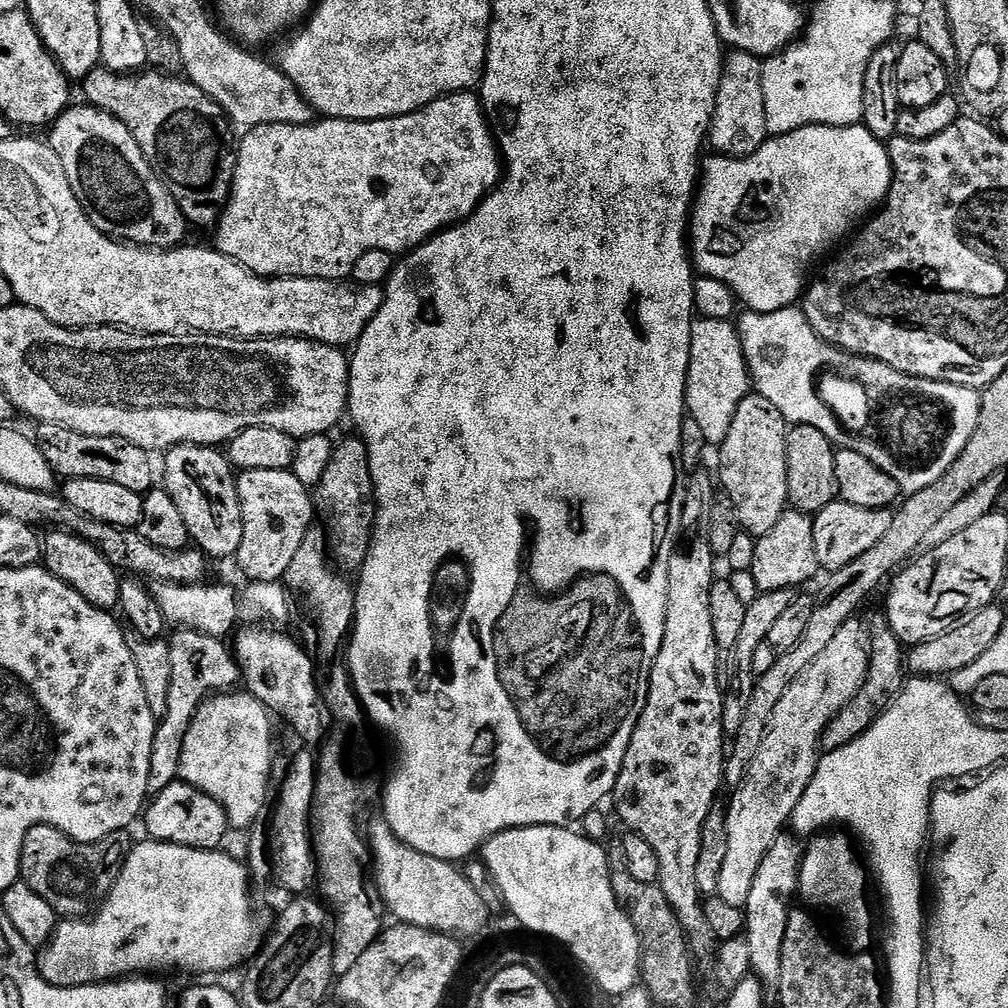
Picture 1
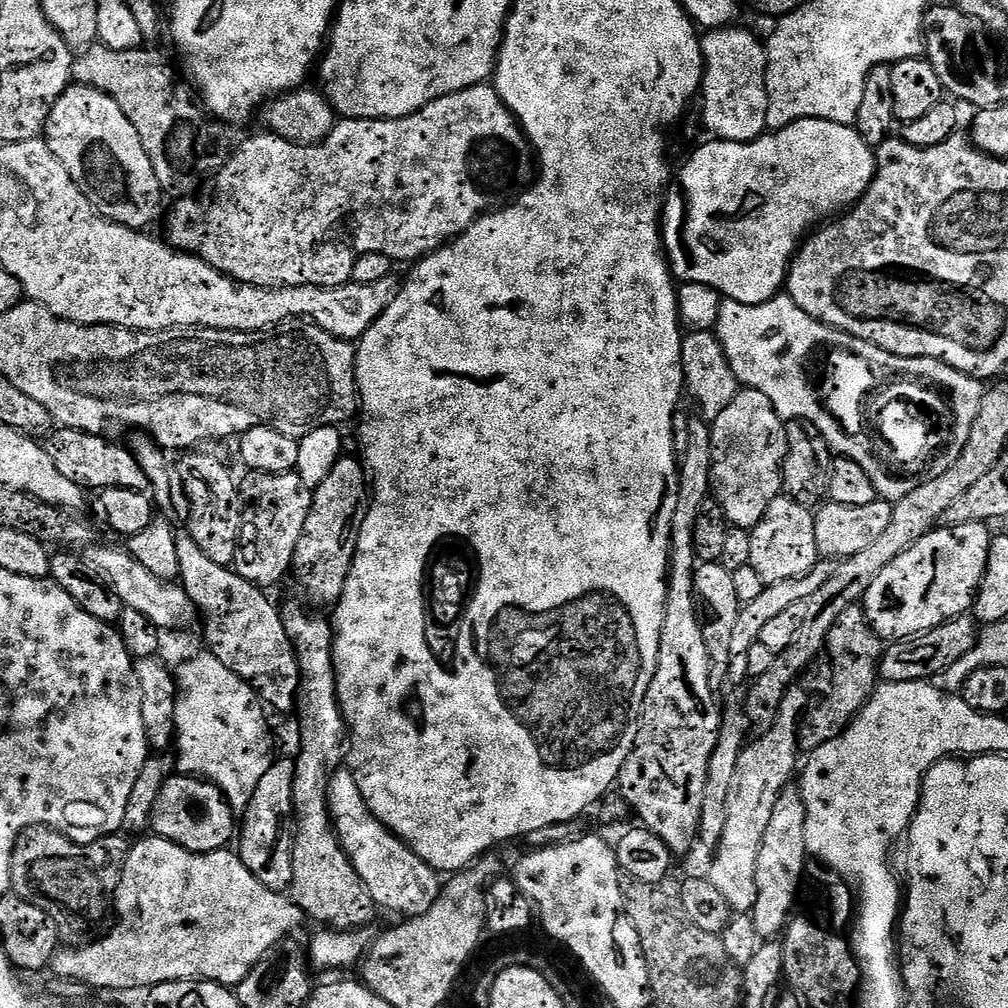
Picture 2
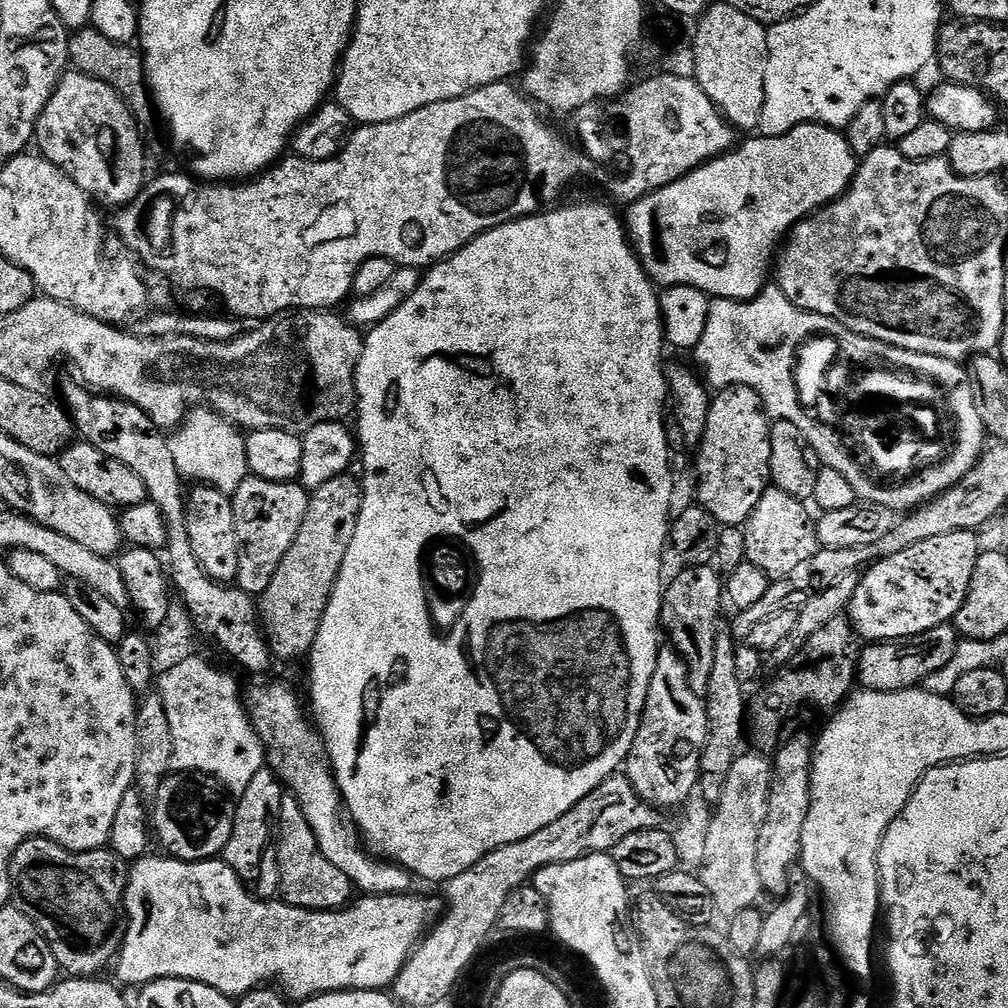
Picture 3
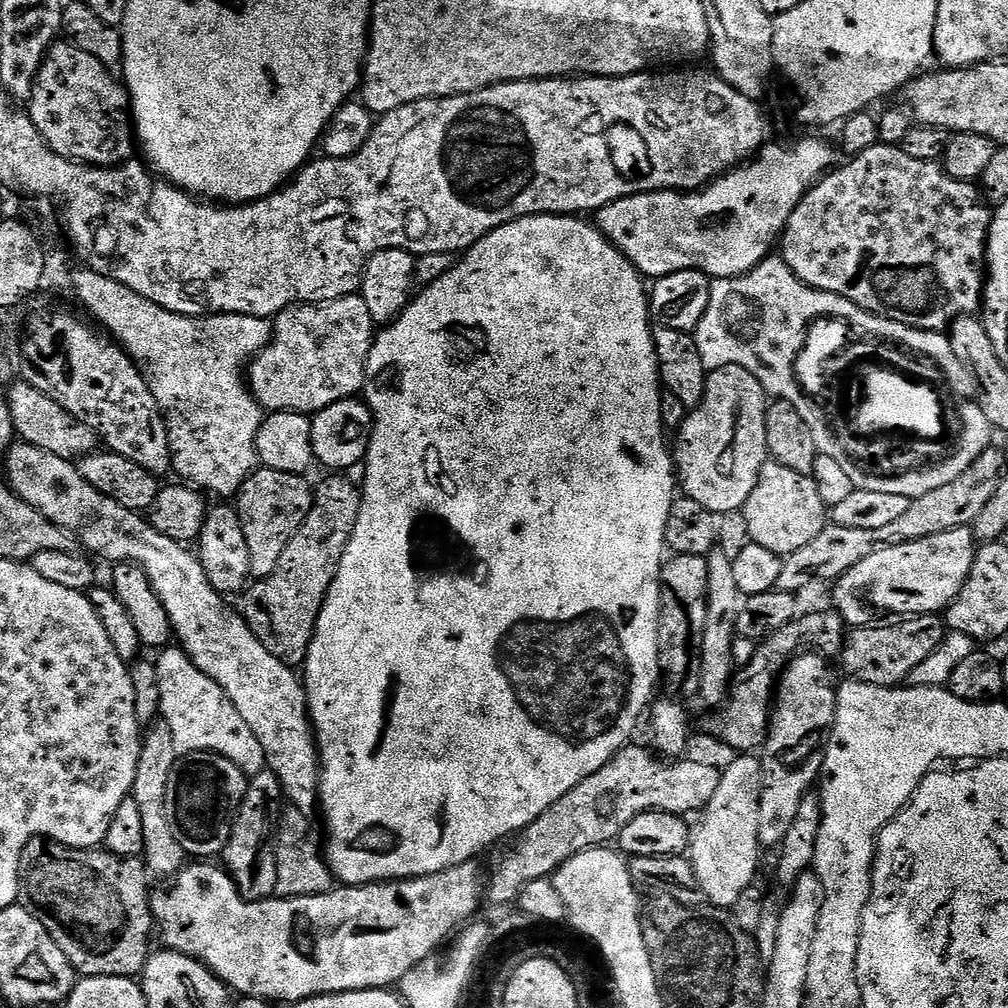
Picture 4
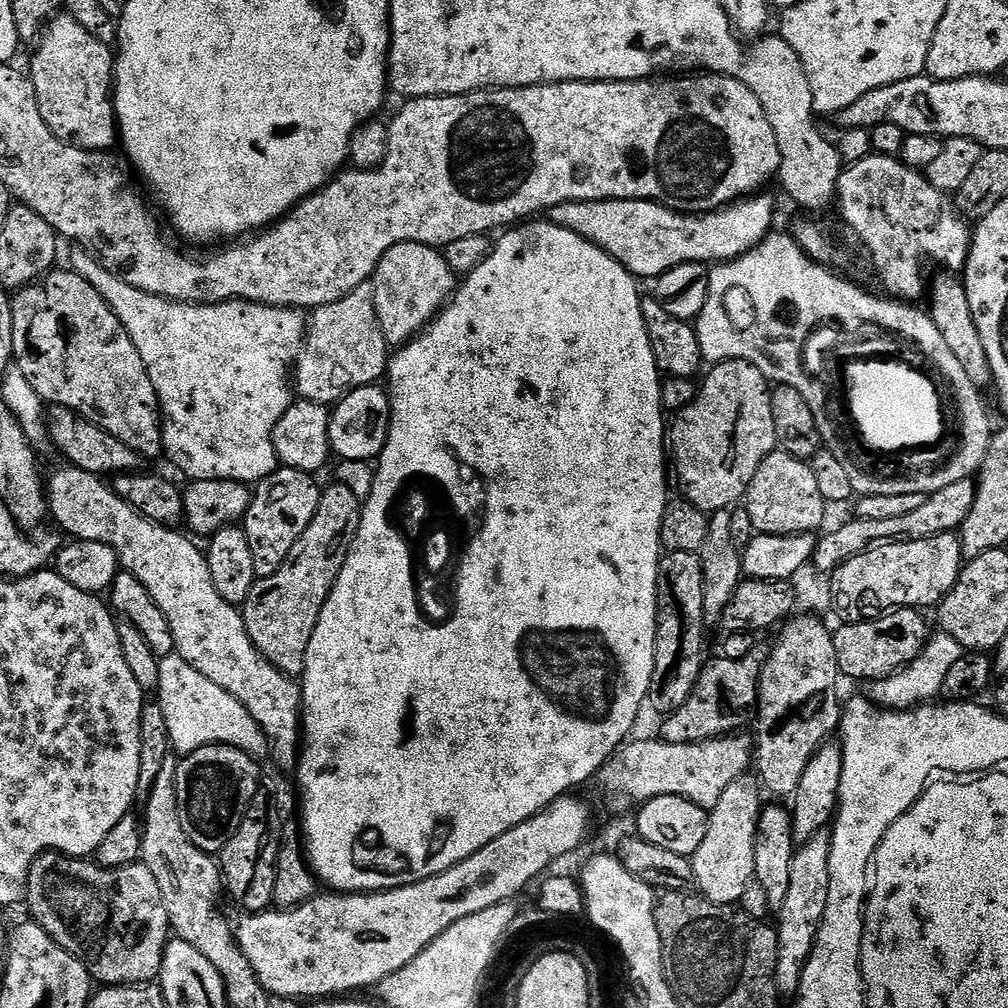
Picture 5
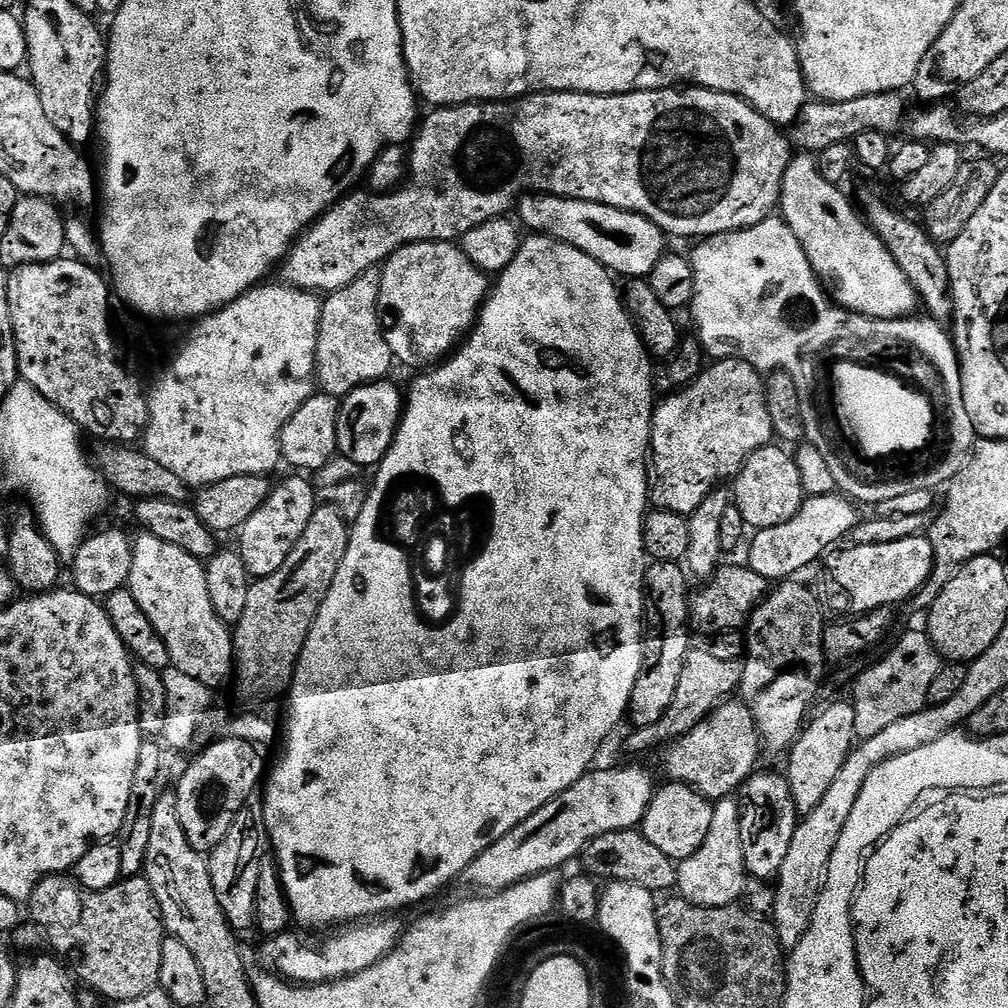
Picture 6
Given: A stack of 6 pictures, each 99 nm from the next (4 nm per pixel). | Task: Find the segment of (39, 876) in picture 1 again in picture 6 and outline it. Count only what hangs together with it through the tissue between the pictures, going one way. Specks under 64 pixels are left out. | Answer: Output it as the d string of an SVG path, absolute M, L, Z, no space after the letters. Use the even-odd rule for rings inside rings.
M56 874L44 877L30 901L35 923L56 947L55 955L67 961L98 995L113 1002L136 1000L153 991L160 983L166 933L147 878L129 876L101 892L87 892L79 886L60 888L60 880Z

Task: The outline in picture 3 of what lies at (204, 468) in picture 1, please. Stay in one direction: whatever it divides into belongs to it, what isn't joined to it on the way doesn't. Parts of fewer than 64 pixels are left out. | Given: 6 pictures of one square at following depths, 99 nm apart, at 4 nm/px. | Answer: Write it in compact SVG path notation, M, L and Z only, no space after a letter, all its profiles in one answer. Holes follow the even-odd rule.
M200 486L188 504L188 529L192 549L215 580L232 582L242 568L242 529L233 497L221 488Z

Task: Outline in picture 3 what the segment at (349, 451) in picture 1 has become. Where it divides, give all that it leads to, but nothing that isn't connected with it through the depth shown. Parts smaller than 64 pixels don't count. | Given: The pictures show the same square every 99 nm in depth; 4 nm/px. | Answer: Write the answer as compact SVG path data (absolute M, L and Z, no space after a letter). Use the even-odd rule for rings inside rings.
M352 474L330 478L330 482L311 493L302 530L298 530L294 546L286 550L286 558L276 573L265 583L268 585L264 588L264 600L262 596L262 624L269 636L271 651L279 659L281 656L292 660L311 653L346 552L350 550L350 542L354 542L363 501L363 483Z

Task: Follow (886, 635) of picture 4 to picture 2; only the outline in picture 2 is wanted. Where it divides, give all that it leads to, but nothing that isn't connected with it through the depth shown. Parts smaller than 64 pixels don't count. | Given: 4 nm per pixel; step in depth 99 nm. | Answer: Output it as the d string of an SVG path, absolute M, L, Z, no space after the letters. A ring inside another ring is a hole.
M965 614L956 617L955 620L949 620L948 623L938 626L934 630L922 633L921 636L909 636L907 640L891 641L884 649L884 656L880 659L880 680L889 684L898 682L914 682L915 680L931 681L933 676L940 672L945 672L958 658L970 654L970 650L976 645L978 635L978 624L971 615Z

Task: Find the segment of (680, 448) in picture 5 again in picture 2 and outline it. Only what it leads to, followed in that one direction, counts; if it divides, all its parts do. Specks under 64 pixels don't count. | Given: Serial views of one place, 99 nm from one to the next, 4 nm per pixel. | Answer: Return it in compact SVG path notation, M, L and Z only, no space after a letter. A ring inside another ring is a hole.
M740 388L732 402L720 414L716 420L711 421L712 429L712 491L719 511L725 521L732 528L751 530L766 514L770 502L781 495L782 469L786 446L786 424L780 419L772 404L768 403L766 394L762 390Z

